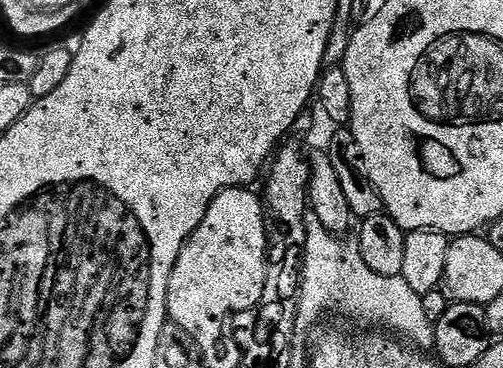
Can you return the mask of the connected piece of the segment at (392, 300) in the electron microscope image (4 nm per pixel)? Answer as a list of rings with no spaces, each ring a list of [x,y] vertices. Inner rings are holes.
[[[310,211],[304,215],[304,226],[306,243],[296,303],[297,330],[315,330],[323,313],[341,313],[364,325],[391,331],[397,338],[411,343],[421,351],[431,350],[435,346],[435,324],[426,319],[421,294],[413,291],[404,277],[387,277],[378,275],[378,271],[370,271],[362,259],[359,244],[355,240],[344,241],[348,239],[322,227],[322,223],[318,223]]]

